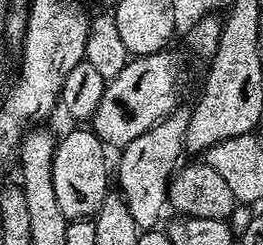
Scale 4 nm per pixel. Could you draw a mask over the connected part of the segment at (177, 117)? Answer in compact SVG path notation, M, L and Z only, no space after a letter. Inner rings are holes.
M188 107L174 108L164 120L151 126L143 134L139 134L135 142L127 142L124 148L120 149L121 161L117 164L117 172L115 168L115 184L138 229L156 229L162 219L161 211L166 211L169 182L178 167L177 159L183 156L189 114ZM157 219L159 219L158 224Z

